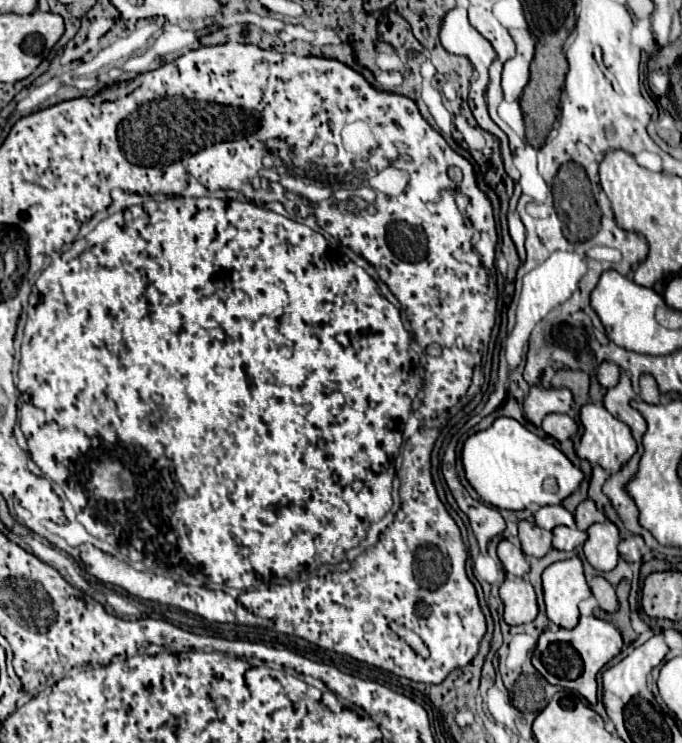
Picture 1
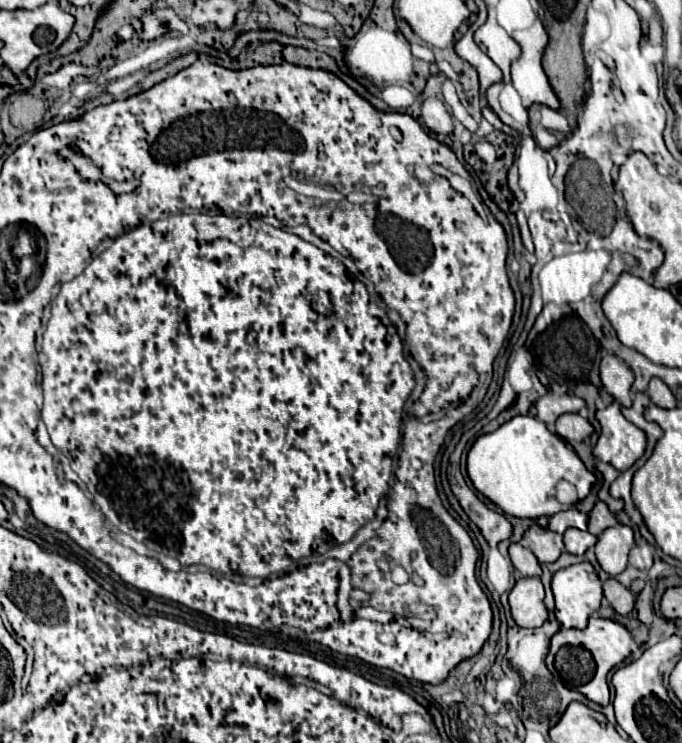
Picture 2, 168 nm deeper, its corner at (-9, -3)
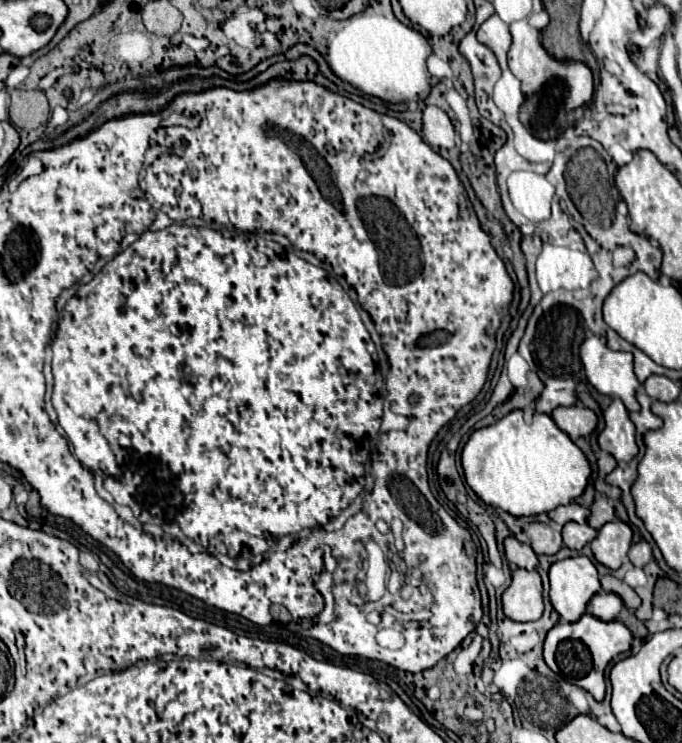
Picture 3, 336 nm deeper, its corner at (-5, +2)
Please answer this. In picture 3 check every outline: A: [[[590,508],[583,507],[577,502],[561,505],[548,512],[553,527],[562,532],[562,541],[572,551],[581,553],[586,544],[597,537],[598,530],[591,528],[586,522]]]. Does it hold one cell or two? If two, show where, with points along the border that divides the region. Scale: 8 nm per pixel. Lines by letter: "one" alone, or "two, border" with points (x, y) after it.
A: two, border (586, 522), (570, 521), (559, 529)

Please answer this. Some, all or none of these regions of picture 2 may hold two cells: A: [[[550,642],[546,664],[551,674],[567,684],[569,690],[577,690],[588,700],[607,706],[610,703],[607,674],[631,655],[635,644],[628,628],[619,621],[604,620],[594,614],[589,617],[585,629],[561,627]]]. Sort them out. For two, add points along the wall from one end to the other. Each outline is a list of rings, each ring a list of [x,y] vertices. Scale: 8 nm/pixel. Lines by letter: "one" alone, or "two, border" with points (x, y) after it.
A: one

